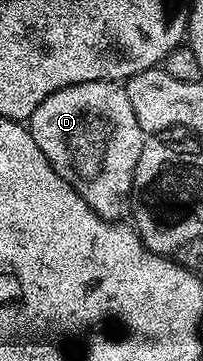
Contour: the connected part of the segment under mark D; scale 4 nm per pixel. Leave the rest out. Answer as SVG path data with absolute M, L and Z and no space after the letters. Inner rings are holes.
M92 81L79 83L71 87L63 87L63 91L55 91L27 119L29 134L35 139L39 151L47 155L53 169L71 186L86 203L106 219L117 219L121 212L126 212L127 198L133 191L133 172L135 163L139 163L139 151L143 144L143 134L135 119L135 111L131 111L131 103L127 103L127 95L120 84L112 81ZM81 149L85 153L93 153L101 149L101 158L94 169L73 169L77 165L77 156Z

